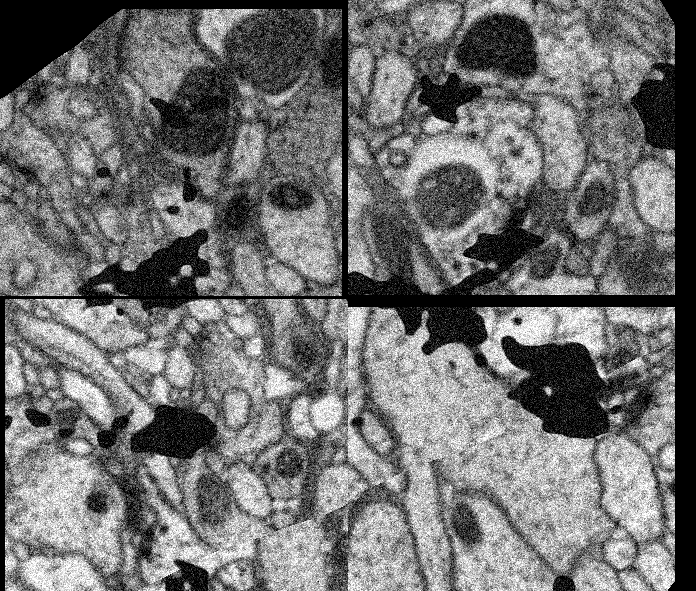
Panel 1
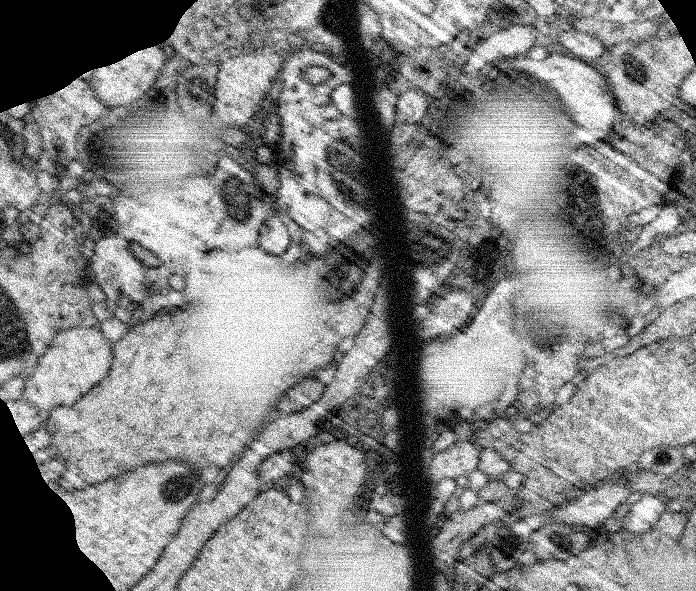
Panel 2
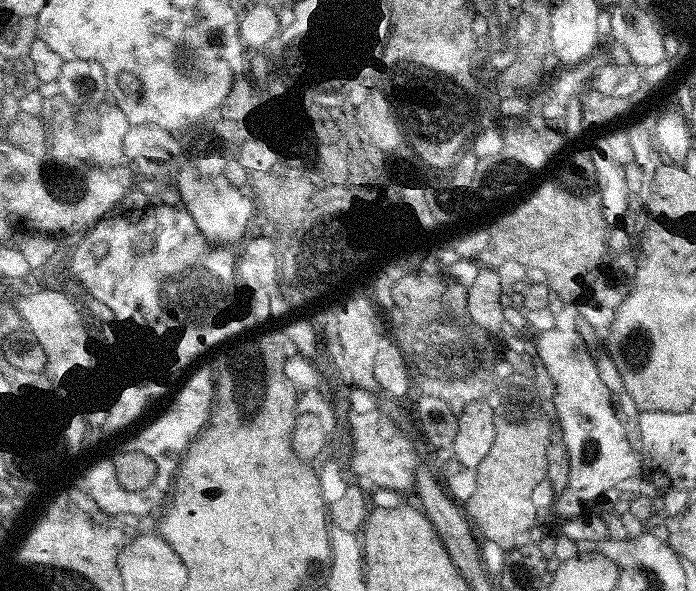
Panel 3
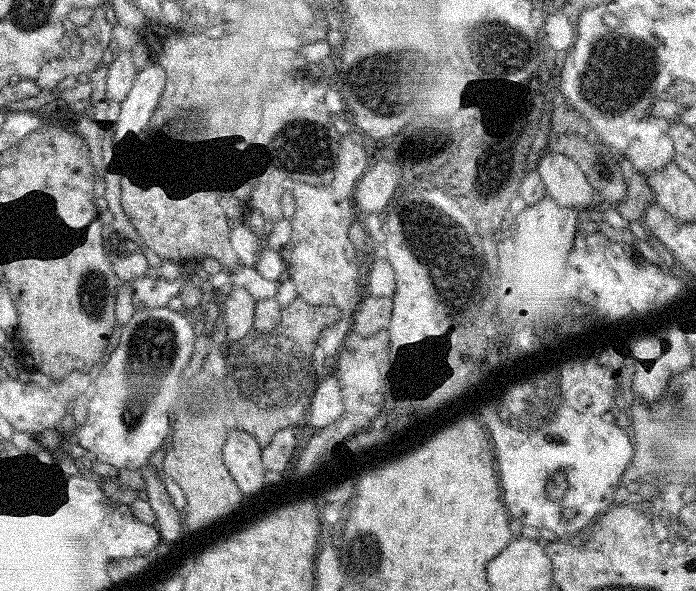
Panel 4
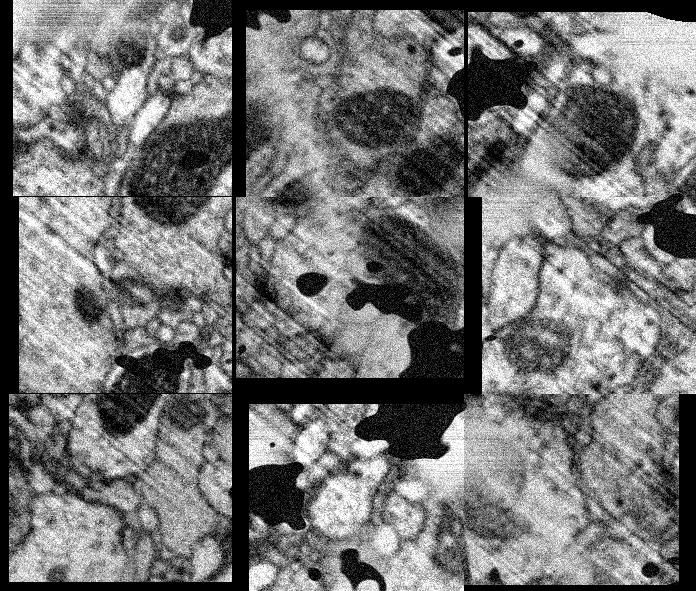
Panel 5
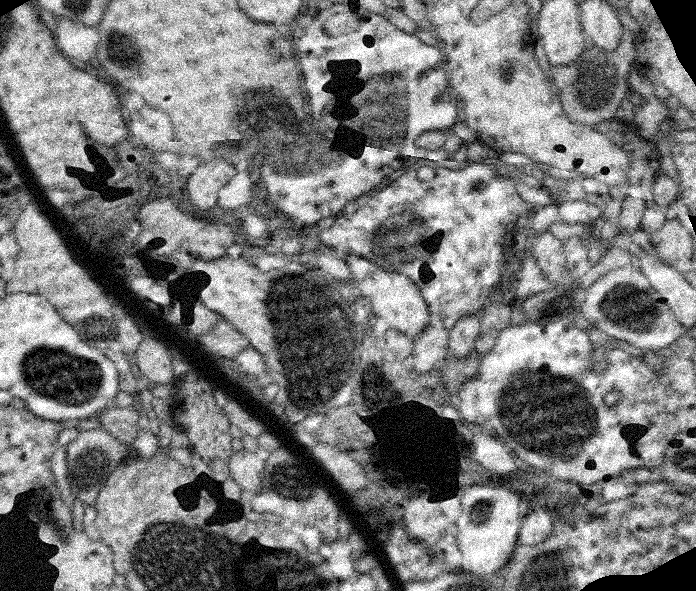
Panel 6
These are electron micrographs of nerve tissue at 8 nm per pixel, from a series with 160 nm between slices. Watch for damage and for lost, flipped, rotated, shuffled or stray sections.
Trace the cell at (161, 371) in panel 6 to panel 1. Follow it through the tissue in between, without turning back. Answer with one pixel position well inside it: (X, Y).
(180, 371)

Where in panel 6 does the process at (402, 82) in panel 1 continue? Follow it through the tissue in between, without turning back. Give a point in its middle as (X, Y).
(393, 297)

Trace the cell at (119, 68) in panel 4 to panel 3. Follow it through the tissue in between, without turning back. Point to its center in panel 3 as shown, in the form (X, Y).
(673, 132)

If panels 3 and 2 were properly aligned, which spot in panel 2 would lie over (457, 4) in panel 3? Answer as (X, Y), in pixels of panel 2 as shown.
(663, 177)

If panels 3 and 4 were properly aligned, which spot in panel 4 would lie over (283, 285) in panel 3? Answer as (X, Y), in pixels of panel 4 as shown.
(480, 286)

